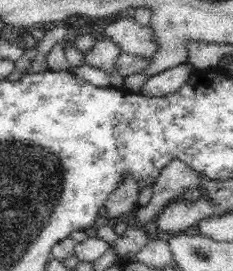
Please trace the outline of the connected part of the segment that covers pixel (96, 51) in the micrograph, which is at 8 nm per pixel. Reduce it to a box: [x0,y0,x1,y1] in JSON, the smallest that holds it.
[83,39,123,86]

